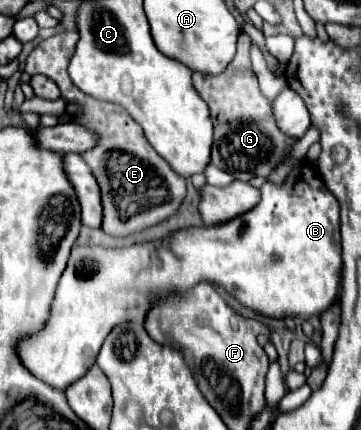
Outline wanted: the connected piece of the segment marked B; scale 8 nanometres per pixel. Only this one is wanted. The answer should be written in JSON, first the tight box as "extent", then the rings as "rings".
{"extent":[16,157,342,391],"rings":[[[304,157],[292,169],[294,171],[280,185],[266,181],[260,188],[260,203],[246,215],[240,215],[224,225],[180,231],[172,239],[162,243],[110,249],[110,267],[88,267],[88,263],[84,263],[86,257],[82,257],[80,251],[74,249],[58,283],[46,325],[40,331],[26,335],[24,341],[18,341],[16,345],[22,365],[30,369],[30,373],[34,373],[34,377],[38,377],[40,381],[64,391],[68,385],[84,377],[86,371],[96,363],[96,355],[114,325],[126,321],[142,323],[156,291],[182,291],[194,287],[198,281],[220,285],[244,307],[266,317],[284,319],[288,315],[300,315],[304,319],[310,319],[314,315],[322,315],[340,297],[342,249],[338,199],[328,191],[326,183],[318,177],[320,173],[314,169],[308,157]]]}

